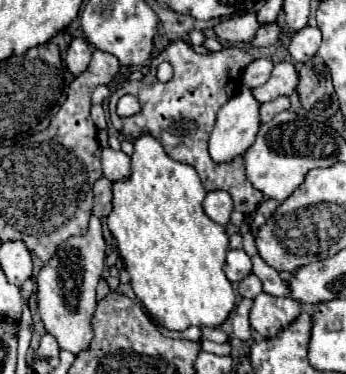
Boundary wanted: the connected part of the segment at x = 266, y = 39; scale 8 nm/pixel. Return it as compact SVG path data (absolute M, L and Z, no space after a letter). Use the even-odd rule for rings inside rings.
M268 23L268 25L262 25L254 37L254 45L256 47L270 47L274 45L278 39L282 37L282 29L278 23Z

